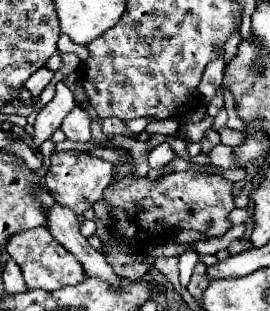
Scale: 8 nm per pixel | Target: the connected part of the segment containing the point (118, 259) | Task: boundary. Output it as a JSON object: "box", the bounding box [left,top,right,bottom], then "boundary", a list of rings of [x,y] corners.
{"box":[100,160,236,280],"boundary":[[[124,160],[116,166],[116,184],[104,190],[104,202],[110,206],[110,240],[102,242],[100,252],[108,258],[108,264],[112,264],[114,272],[120,278],[138,280],[146,276],[146,272],[152,270],[152,264],[148,260],[134,260],[132,252],[140,252],[146,246],[158,244],[158,240],[168,240],[168,236],[180,232],[180,230],[196,230],[204,234],[206,238],[220,238],[224,236],[232,224],[228,220],[228,214],[236,208],[234,196],[232,196],[232,182],[224,180],[218,174],[200,174],[192,170],[184,172],[172,172],[166,174],[160,180],[146,180],[146,178],[134,178],[132,174],[132,160]]]}

